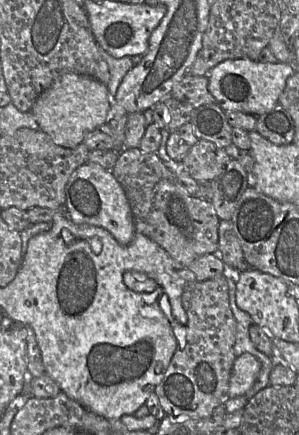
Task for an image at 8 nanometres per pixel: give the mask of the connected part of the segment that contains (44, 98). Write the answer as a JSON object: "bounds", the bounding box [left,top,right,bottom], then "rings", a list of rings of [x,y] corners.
{"bounds":[31,73,111,148],"rings":[[[66,73],[44,90],[34,102],[31,114],[39,129],[49,135],[56,144],[75,148],[83,143],[86,135],[106,122],[111,98],[105,84],[77,73]]]}

